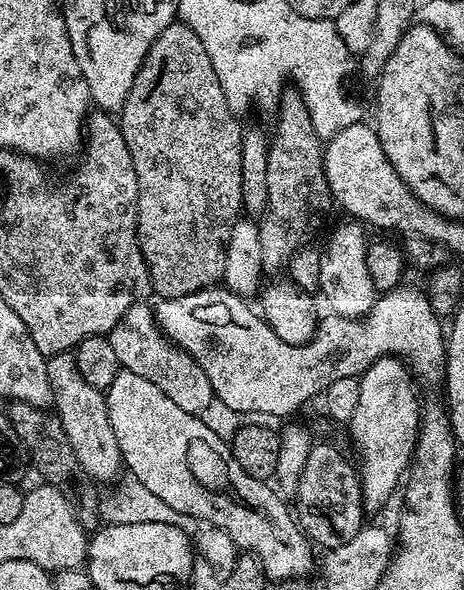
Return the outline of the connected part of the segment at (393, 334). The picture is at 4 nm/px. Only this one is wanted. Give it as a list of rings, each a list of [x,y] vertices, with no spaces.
[[[407,284],[401,285],[399,288],[381,293],[377,297],[376,302],[370,308],[368,314],[361,317],[359,320],[355,318],[344,318],[342,315],[333,312],[326,313],[324,318],[319,319],[316,327],[316,334],[310,341],[301,346],[291,346],[286,344],[286,340],[278,340],[276,333],[268,327],[268,323],[255,309],[248,307],[249,303],[245,299],[240,298],[237,294],[232,293],[227,288],[209,288],[207,290],[199,290],[193,294],[187,294],[181,298],[166,298],[157,301],[154,306],[156,322],[160,326],[160,333],[164,335],[169,343],[175,344],[179,349],[186,350],[188,355],[202,368],[202,372],[206,372],[206,380],[210,380],[212,385],[212,393],[214,398],[221,401],[222,404],[234,409],[240,415],[249,416],[249,414],[292,414],[299,406],[304,406],[312,397],[323,395],[326,388],[330,388],[330,384],[334,384],[334,380],[342,380],[343,378],[359,378],[364,371],[372,367],[373,362],[380,358],[399,358],[403,360],[408,369],[421,383],[429,382],[430,385],[441,385],[444,382],[444,364],[446,361],[446,330],[440,327],[441,319],[432,310],[431,304],[428,302],[428,297],[423,289],[411,290]]]

